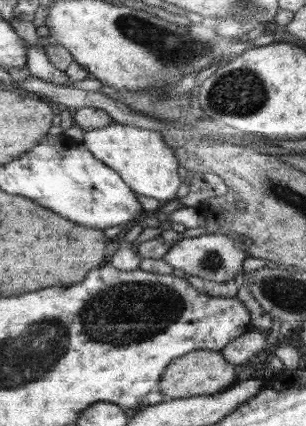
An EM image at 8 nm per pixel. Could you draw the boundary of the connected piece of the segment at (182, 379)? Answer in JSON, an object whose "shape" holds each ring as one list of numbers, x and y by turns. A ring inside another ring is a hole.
{"shape":[[192,350,190,354,178,358,166,369,161,380,160,393,161,395,170,396,172,399,215,395,234,386,237,379,238,367,229,363,221,352]]}

